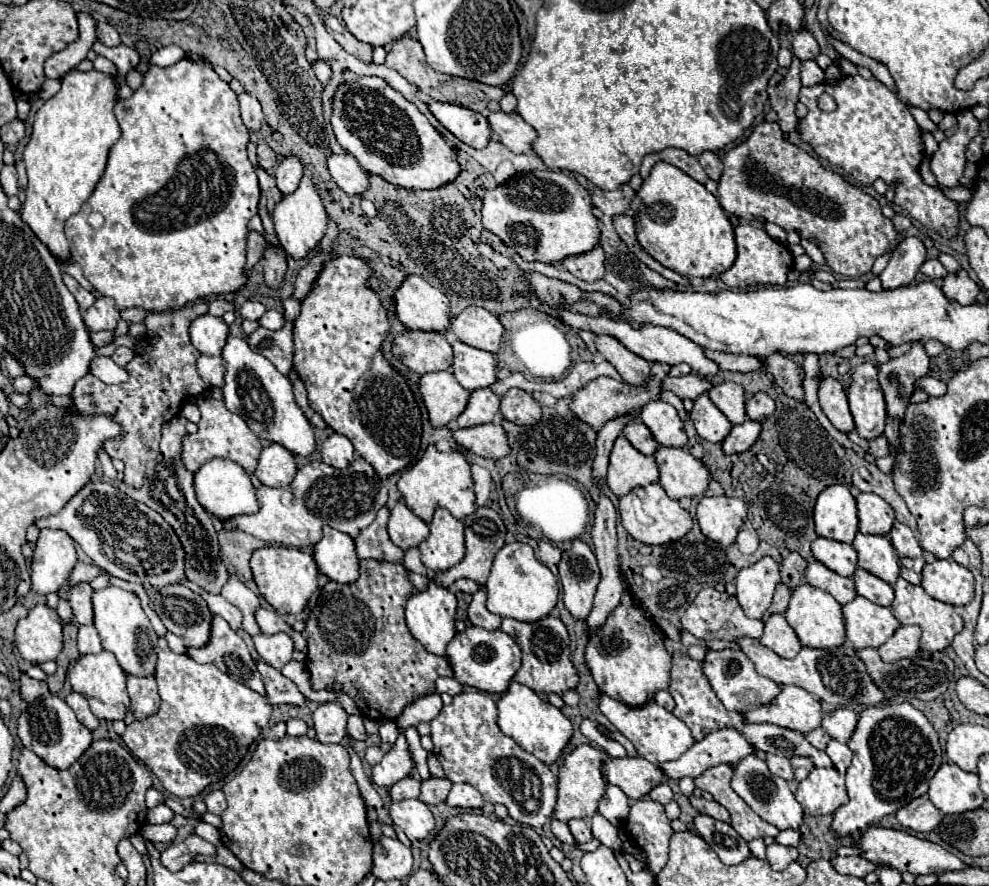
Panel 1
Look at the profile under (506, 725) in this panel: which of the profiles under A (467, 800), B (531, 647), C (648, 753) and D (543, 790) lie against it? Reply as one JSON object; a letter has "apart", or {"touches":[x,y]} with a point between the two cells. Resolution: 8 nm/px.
{"A":"apart","B":{"touches":[529,687]},"C":"apart","D":{"touches":[515,741]}}

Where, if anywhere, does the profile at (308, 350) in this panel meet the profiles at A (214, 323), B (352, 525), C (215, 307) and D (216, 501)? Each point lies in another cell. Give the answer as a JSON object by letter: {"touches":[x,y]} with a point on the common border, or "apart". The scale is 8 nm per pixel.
{"A":"apart","B":{"touches":[370,465]},"C":"apart","D":"apart"}

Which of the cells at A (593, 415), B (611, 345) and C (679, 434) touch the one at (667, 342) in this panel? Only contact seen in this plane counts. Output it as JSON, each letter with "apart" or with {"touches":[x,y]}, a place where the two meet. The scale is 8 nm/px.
{"A":{"touches":[661,363]},"B":{"touches":[625,347]},"C":"apart"}

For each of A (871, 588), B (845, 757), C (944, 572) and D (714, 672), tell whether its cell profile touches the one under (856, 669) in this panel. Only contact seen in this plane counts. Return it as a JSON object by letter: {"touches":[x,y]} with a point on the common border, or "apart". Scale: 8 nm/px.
{"A":"apart","B":"apart","C":"apart","D":{"touches":[756,669]}}

